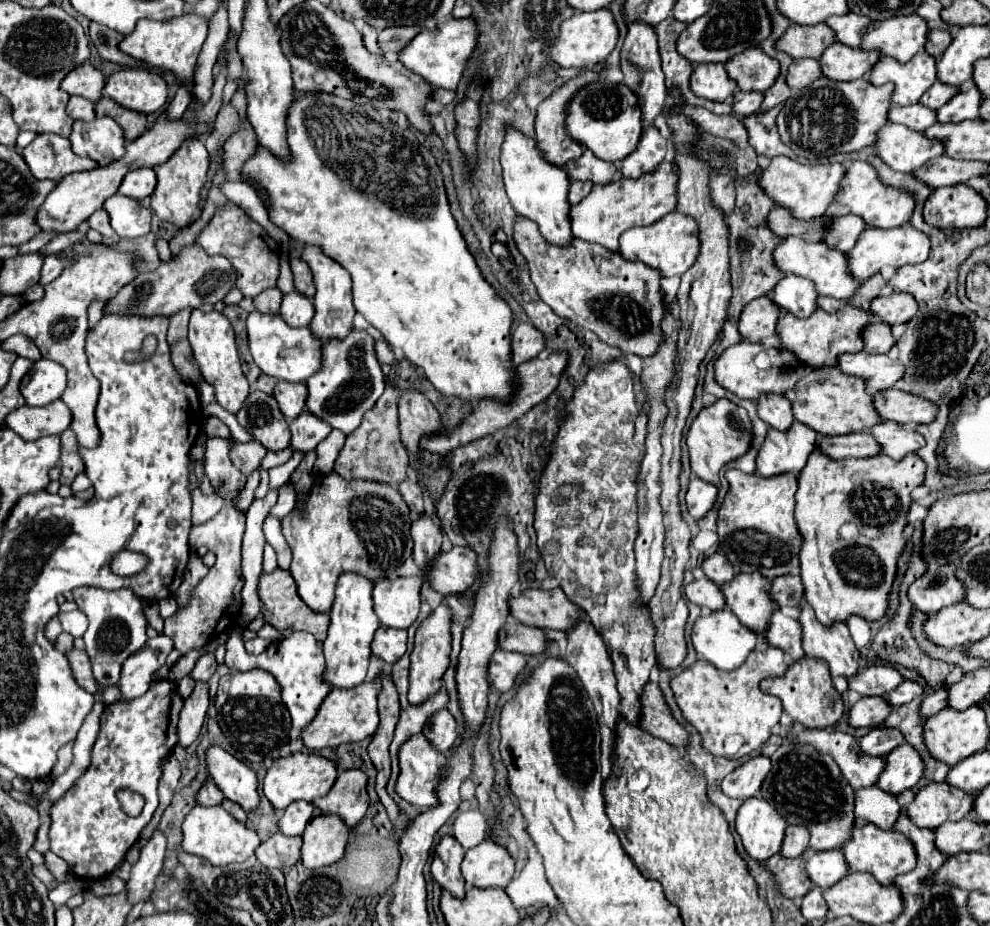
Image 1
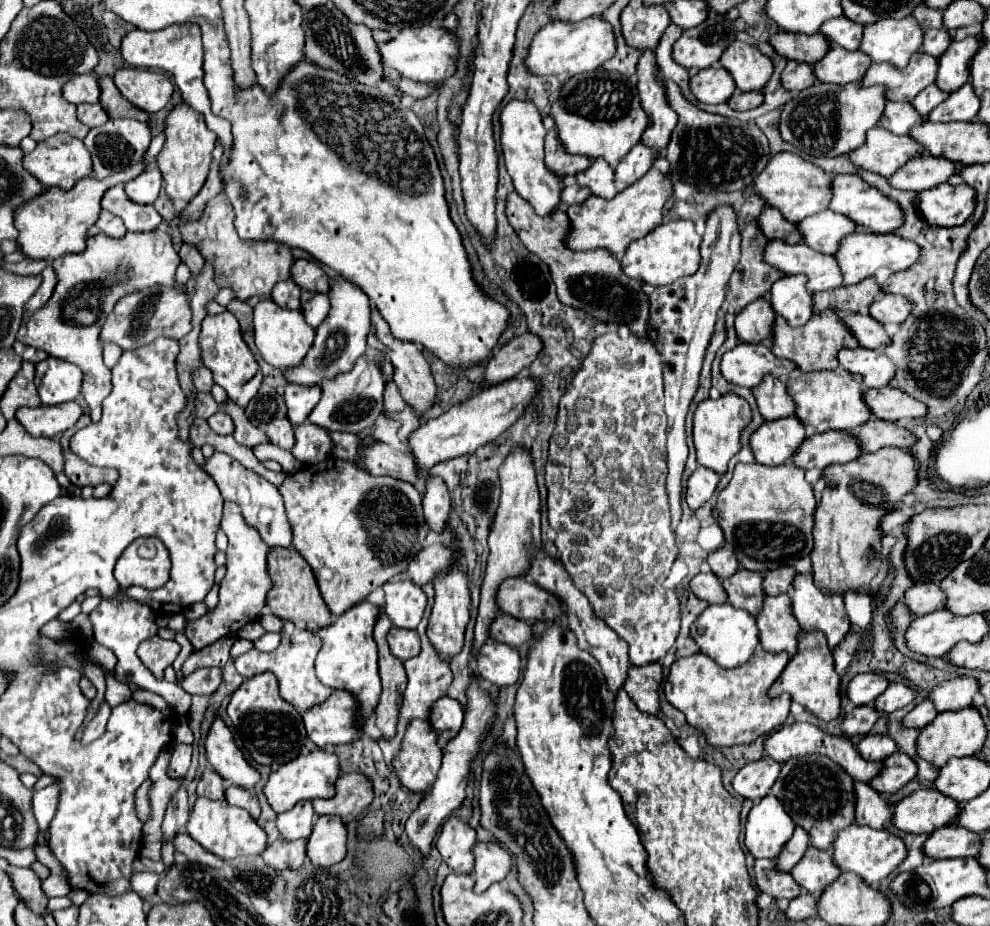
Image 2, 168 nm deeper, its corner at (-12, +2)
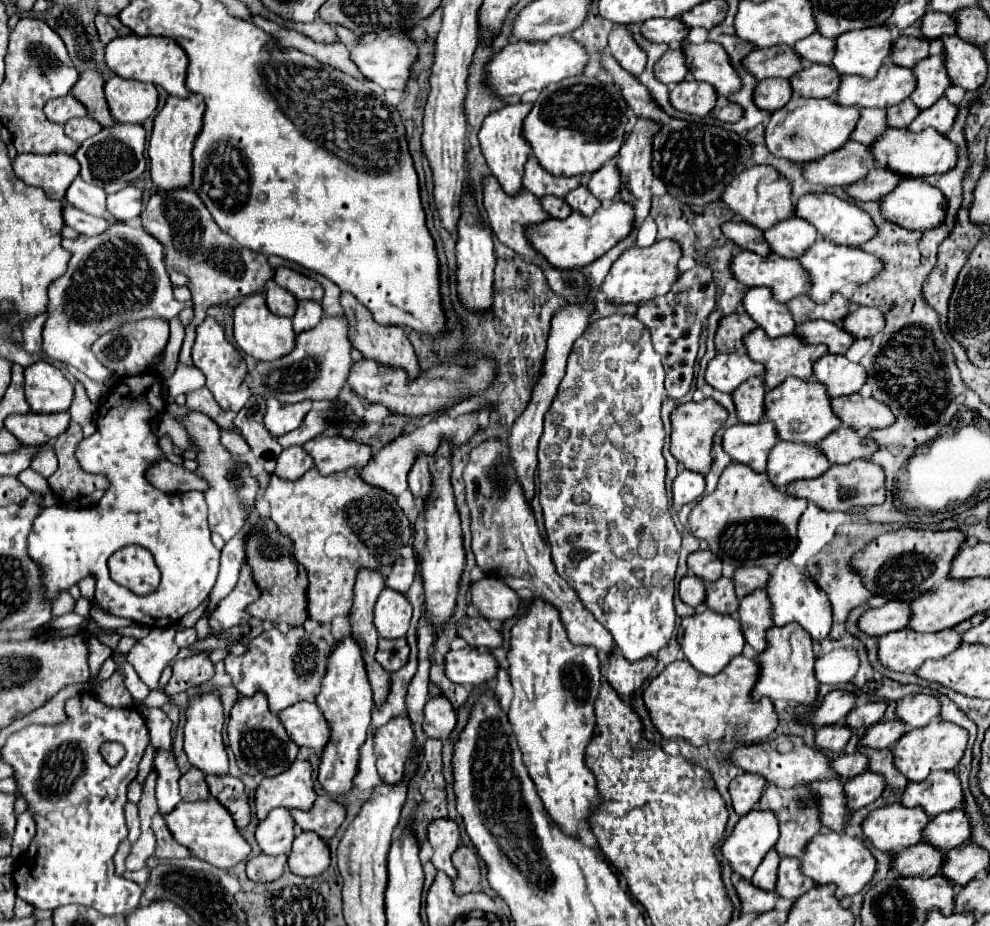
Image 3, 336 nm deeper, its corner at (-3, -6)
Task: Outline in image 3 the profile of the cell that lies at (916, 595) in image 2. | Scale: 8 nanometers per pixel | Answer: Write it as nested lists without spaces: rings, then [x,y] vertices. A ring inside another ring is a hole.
[[[895,599],[877,609],[867,609],[859,617],[857,627],[859,627],[859,631],[863,631],[871,637],[881,637],[891,631],[905,629],[907,623],[909,623],[909,603]]]

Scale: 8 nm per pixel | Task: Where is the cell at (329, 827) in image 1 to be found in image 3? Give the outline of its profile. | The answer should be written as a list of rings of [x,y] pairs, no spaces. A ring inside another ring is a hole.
[[[303,831],[295,841],[289,853],[289,871],[301,877],[321,875],[329,867],[329,847],[325,841],[311,833]]]

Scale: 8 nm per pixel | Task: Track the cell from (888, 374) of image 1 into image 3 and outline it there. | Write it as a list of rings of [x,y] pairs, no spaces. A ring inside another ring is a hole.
[[[827,353],[817,361],[817,367],[813,367],[813,379],[823,383],[831,397],[841,397],[857,393],[867,373],[859,363],[851,363],[847,357]]]

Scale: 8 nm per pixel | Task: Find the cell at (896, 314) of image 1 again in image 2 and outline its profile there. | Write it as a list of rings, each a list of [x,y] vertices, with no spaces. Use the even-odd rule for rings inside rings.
[[[884,295],[882,299],[870,305],[870,315],[880,323],[904,323],[904,319],[912,313],[912,303],[904,299],[904,295]]]

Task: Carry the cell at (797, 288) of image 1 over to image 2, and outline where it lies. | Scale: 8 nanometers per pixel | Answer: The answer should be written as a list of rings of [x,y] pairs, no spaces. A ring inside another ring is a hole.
[[[784,275],[772,285],[770,303],[776,315],[782,315],[792,327],[808,323],[814,315],[812,293],[806,289],[804,275]]]

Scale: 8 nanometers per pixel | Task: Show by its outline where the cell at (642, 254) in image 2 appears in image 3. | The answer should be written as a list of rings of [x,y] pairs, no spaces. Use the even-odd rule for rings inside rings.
[[[663,239],[663,241],[655,241],[651,247],[639,249],[639,247],[631,247],[627,249],[611,267],[611,271],[605,277],[603,283],[603,293],[607,303],[613,305],[627,305],[627,303],[643,303],[643,301],[651,301],[659,295],[665,295],[671,285],[677,279],[677,261],[681,257],[681,247],[675,241]]]

